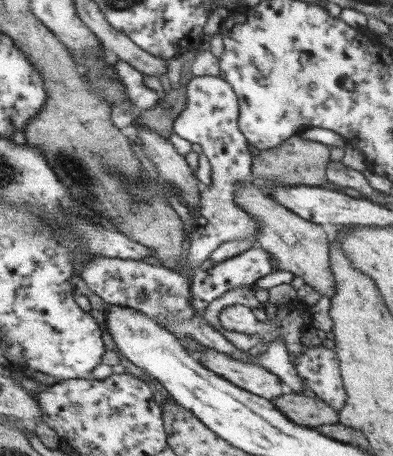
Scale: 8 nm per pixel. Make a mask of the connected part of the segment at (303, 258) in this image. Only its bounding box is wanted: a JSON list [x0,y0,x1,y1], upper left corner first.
[235,179,336,297]

